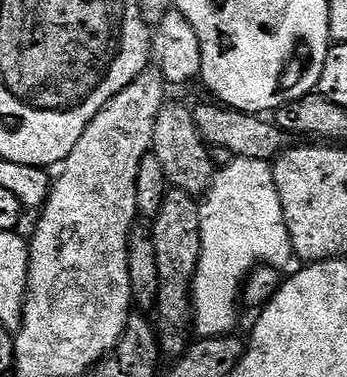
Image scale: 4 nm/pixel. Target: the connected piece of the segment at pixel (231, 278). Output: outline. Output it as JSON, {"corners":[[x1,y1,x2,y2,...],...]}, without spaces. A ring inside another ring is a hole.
{"corners":[[235,158,232,163,219,168,219,170,213,174,212,184,208,187,200,203,200,216,202,217,202,257,198,261,198,269,196,270,194,281,192,282,192,317,194,320,195,334,201,339,213,339,215,335,227,335,237,330,236,318,240,315,240,307,242,308,242,292,249,275,252,274,256,268,265,266,284,269,284,266,286,266,288,262,293,262,294,256,292,253,290,233,288,232,288,222,284,216,282,201,278,197,278,189,276,188,274,173,272,172,272,163,269,161,258,161,257,159]]}

